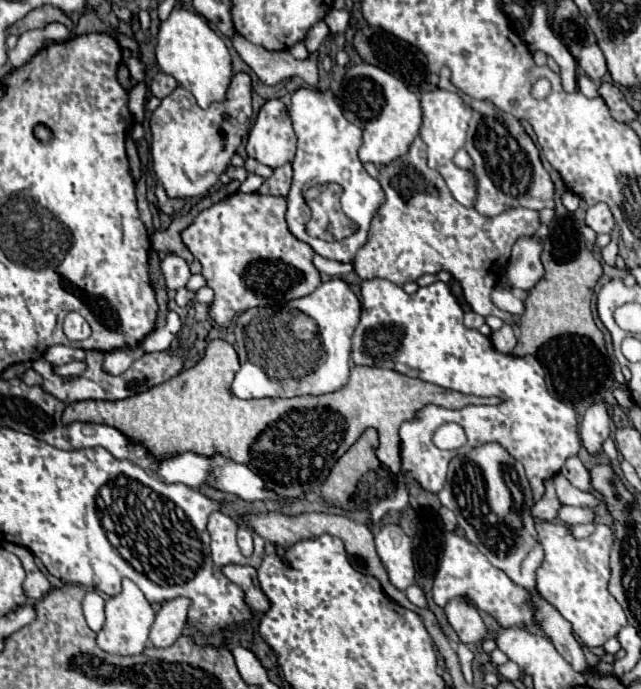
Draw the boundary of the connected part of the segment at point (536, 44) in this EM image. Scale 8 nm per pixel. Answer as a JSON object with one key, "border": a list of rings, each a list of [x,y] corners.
{"border":[[[535,7],[533,16],[531,16],[531,26],[525,32],[523,40],[527,42],[529,48],[543,50],[547,56],[551,56],[559,64],[559,68],[561,68],[559,76],[561,76],[563,88],[567,92],[575,92],[577,90],[577,80],[575,80],[577,62],[571,56],[571,52],[565,48],[565,44],[547,26],[547,12],[545,8]]]}

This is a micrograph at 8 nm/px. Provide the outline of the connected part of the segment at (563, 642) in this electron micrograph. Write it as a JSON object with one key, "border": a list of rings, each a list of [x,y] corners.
{"border":[[[533,596],[533,604],[537,608],[537,624],[543,630],[543,634],[551,638],[557,652],[561,656],[565,656],[565,660],[573,666],[573,670],[577,670],[577,672],[591,670],[591,666],[587,664],[587,660],[583,656],[579,642],[573,636],[571,624],[543,598]]]}

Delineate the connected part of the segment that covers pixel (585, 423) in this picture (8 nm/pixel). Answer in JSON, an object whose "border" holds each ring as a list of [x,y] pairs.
{"border":[[[605,400],[593,402],[587,408],[587,412],[581,420],[581,426],[579,426],[579,434],[581,434],[583,446],[591,454],[597,454],[603,440],[611,434],[611,416],[609,416],[609,408],[607,408]]]}

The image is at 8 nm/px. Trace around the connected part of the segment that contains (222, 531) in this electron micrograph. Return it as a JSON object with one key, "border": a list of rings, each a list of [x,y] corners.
{"border":[[[213,512],[207,520],[207,532],[211,536],[211,554],[213,554],[213,562],[215,566],[223,568],[227,564],[241,564],[241,566],[253,566],[259,568],[263,554],[265,554],[265,540],[259,538],[259,534],[253,532],[253,544],[255,550],[251,554],[251,558],[245,558],[237,546],[237,528],[239,524],[223,514],[223,512]]]}

